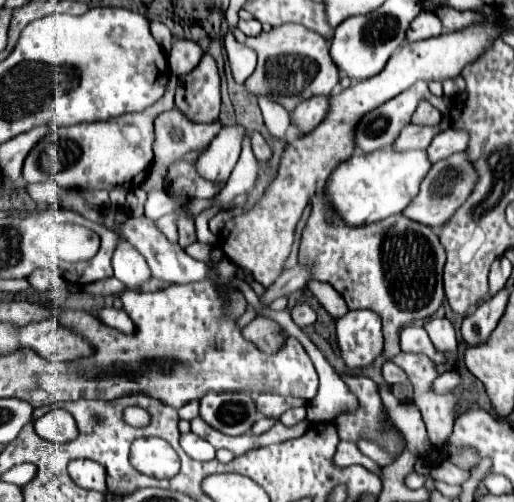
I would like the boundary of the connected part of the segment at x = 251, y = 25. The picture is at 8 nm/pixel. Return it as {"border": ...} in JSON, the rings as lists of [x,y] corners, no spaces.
{"border":[[[251,18],[251,20],[239,20],[239,24],[237,24],[237,28],[243,32],[243,34],[247,34],[247,36],[257,36],[259,32],[261,32],[261,22],[259,20],[255,20],[255,18]]]}

